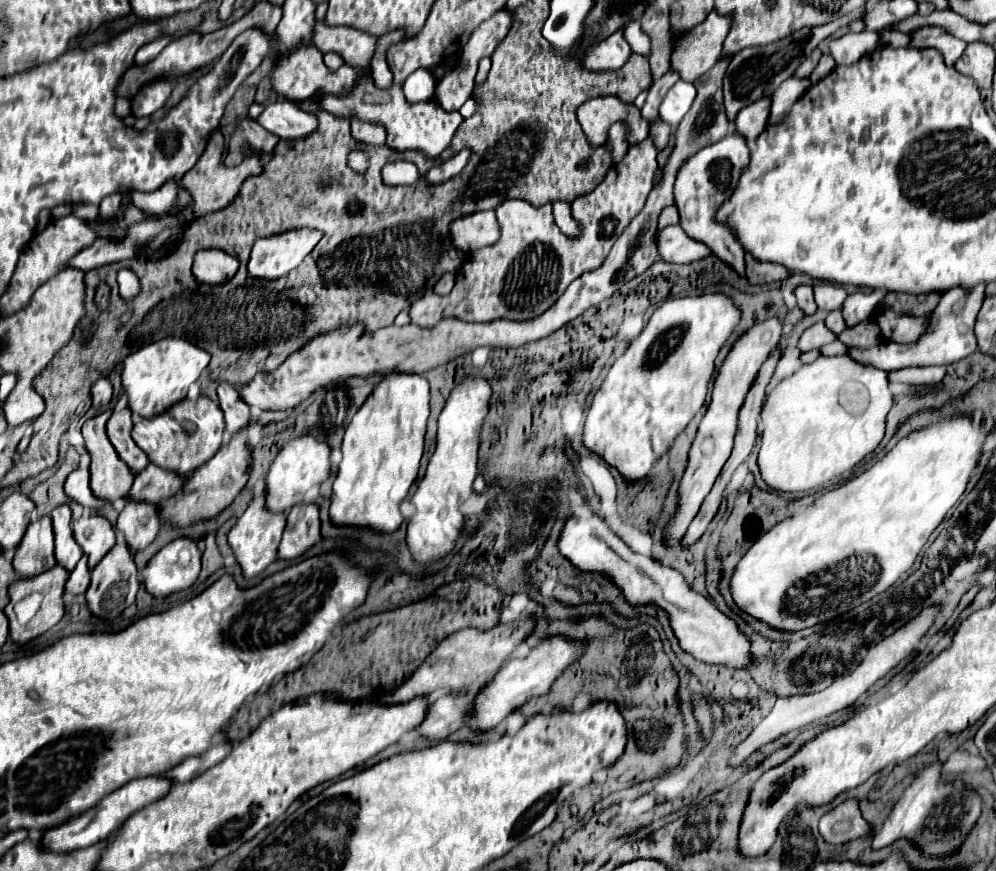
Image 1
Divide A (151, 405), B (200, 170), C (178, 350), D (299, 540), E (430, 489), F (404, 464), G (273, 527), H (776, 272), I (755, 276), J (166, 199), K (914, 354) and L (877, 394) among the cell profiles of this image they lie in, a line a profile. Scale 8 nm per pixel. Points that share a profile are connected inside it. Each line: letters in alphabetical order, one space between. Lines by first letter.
A C
B
D
E
F
G
H I
J
K
L

